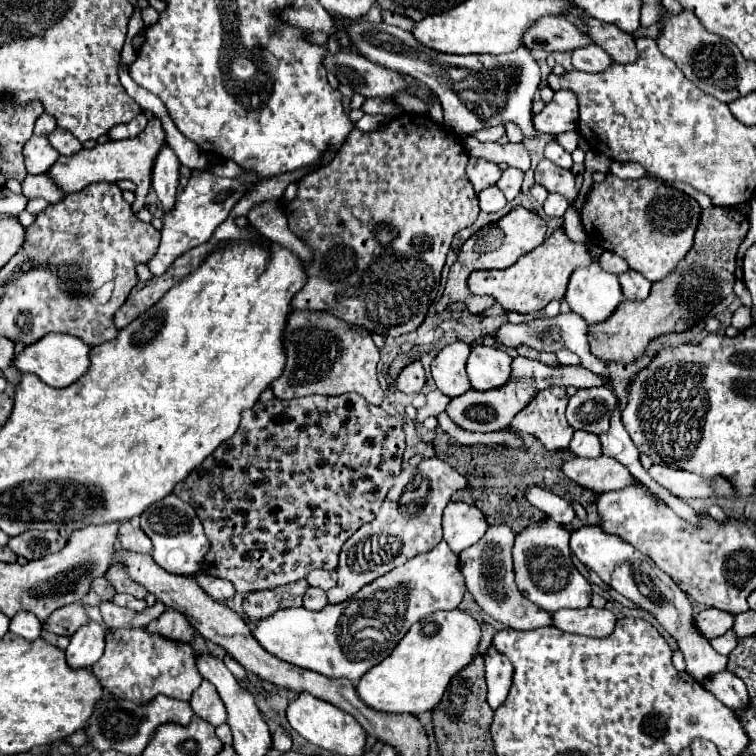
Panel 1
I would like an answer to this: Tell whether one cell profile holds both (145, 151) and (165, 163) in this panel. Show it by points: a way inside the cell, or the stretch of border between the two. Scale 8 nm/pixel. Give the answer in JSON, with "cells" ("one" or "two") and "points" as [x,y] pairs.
{"cells":"two","points":[[152,188],[151,173],[154,167],[155,157],[158,157],[159,149],[162,149],[163,145],[167,145]]}

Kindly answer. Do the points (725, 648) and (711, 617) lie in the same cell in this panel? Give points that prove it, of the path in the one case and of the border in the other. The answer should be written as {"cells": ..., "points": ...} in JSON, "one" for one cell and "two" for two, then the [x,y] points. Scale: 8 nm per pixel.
{"cells":"two","points":[[710,641],[714,638],[718,638],[718,636],[722,636],[722,634],[725,634],[728,630],[733,629]]}

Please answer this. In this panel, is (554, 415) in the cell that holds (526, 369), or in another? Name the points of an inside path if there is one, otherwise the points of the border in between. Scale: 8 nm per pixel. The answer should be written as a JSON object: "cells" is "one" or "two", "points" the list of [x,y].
{"cells":"two","points":[[509,429],[510,422],[514,419],[514,416],[526,404],[529,404],[530,400],[533,400],[540,390],[551,385],[566,388]]}

